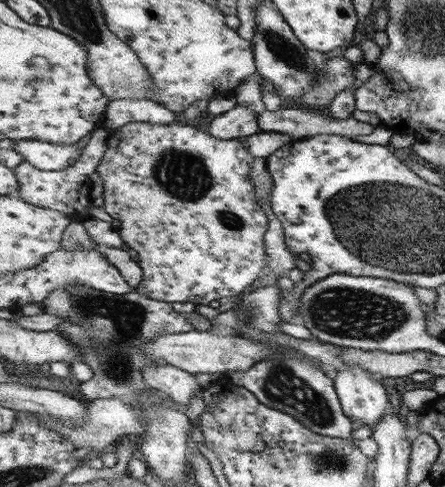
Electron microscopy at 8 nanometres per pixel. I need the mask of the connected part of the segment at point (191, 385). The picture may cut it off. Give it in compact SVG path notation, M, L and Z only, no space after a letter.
M164 364L144 367L144 381L158 390L168 392L177 402L190 405L193 395L202 387L198 384L194 373L180 369L175 365Z

